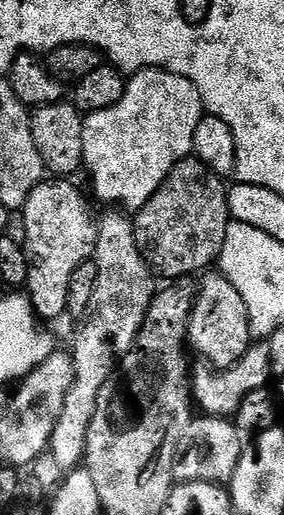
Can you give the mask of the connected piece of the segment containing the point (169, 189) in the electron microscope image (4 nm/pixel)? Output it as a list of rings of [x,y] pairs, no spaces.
[[[192,156],[176,164],[163,186],[136,213],[137,244],[149,253],[153,266],[169,277],[167,279],[187,278],[203,269],[206,271],[211,266],[209,264],[214,265],[218,261],[230,221],[228,189],[224,179],[217,176],[201,160]]]

